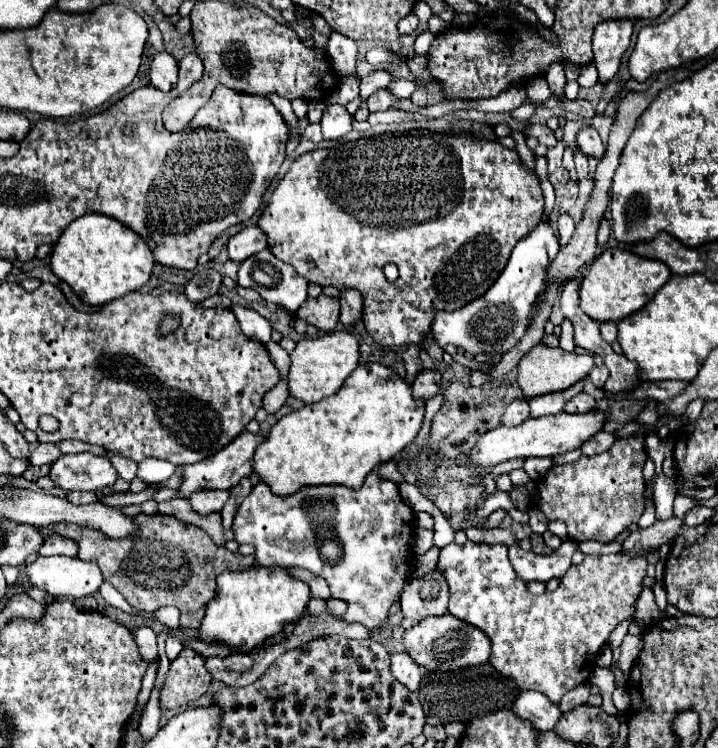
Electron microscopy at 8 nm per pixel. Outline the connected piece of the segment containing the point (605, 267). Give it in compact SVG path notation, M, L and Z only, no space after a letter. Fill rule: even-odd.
M623 246L607 248L593 260L581 280L581 310L597 322L619 322L625 316L641 310L669 278L671 270L661 260L643 258L631 248Z

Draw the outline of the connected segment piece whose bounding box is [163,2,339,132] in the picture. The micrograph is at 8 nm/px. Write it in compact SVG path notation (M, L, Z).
M249 2L195 4L191 10L191 32L205 70L201 80L165 106L163 122L171 132L181 130L197 114L217 84L225 84L227 88L245 94L279 94L287 100L305 98L311 102L325 100L339 84L339 76L333 72L331 60L323 50L307 48L291 26L275 22Z

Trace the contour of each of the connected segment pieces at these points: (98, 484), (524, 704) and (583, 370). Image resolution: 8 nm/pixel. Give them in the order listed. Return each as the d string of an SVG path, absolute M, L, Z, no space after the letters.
M91 452L63 454L51 466L51 480L63 490L101 490L113 486L117 480L117 470L111 466L107 456L97 456Z
M523 690L523 692L519 692L519 696L515 698L511 710L519 718L529 720L539 732L553 730L557 720L561 718L559 706L555 706L547 696L543 696L537 690Z
M537 344L521 358L517 382L523 390L523 396L529 400L529 398L535 398L535 396L541 396L541 394L567 390L569 386L581 382L589 374L589 368L593 368L593 366L595 366L593 356L587 354L587 352L581 352L581 354L563 352L561 348L549 348L545 344Z

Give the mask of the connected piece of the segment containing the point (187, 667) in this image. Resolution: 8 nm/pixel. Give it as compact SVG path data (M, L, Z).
M183 648L179 658L169 666L169 676L161 690L161 704L167 708L185 706L191 700L205 696L209 684L211 674L205 668L205 658L191 648Z

